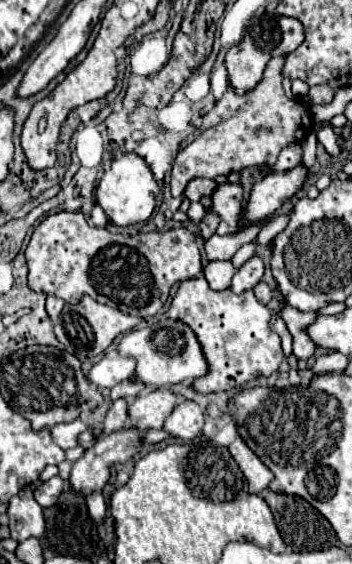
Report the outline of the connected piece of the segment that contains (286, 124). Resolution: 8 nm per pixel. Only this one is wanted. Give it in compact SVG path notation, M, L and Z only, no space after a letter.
M284 57L270 59L262 81L252 91L236 95L228 89L214 105L206 115L206 123L210 123L210 127L180 149L174 161L170 181L174 197L180 197L186 185L196 177L214 179L218 175L228 175L230 171L242 171L250 165L272 165L286 145L300 143L312 131L314 125L308 107L298 99L288 99L282 89L282 67Z

